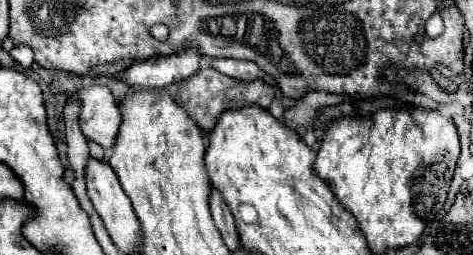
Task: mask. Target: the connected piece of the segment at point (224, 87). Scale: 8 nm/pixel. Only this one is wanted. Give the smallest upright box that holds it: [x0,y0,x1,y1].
[176,66,274,132]

